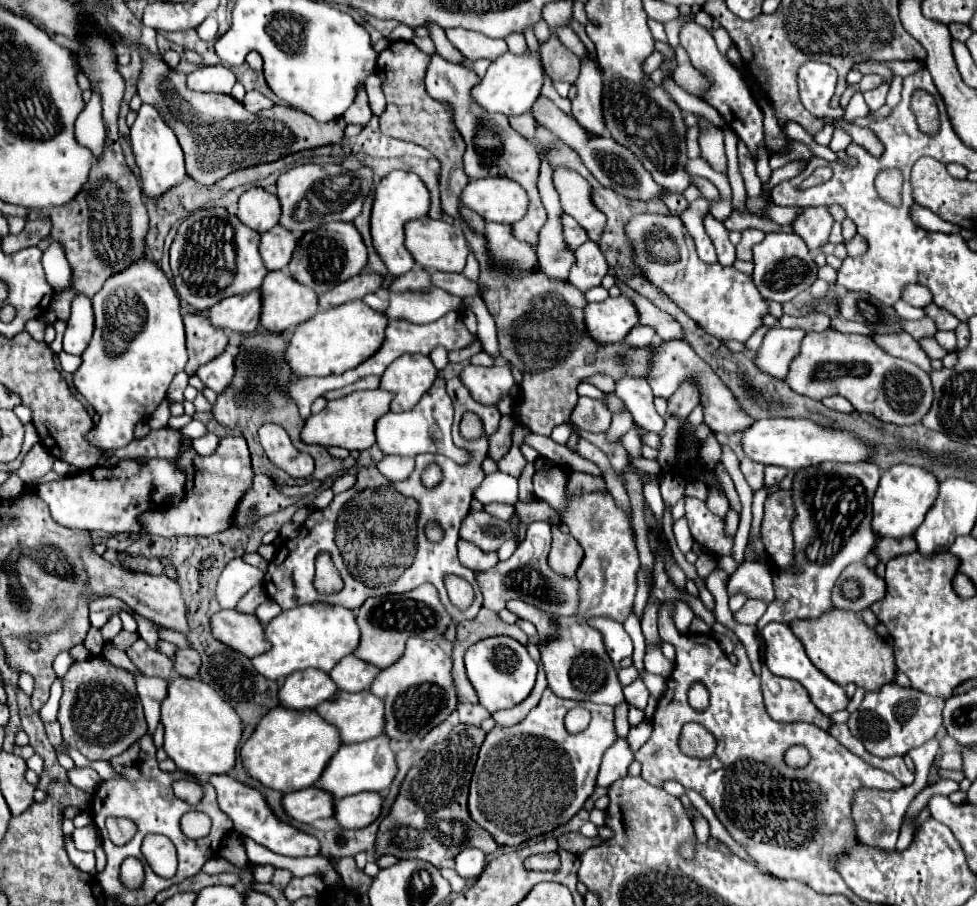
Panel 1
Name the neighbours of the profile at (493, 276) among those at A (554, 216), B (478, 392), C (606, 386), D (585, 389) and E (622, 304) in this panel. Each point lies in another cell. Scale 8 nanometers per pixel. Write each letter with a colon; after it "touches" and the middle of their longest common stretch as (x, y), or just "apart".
A: touches (550, 276)
B: touches (506, 361)
C: touches (600, 374)
D: touches (577, 389)
E: touches (591, 335)

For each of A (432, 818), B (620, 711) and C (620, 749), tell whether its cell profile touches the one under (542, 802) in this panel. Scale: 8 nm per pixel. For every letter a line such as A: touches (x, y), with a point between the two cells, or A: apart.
A: touches (468, 796)
B: touches (614, 724)
C: touches (601, 761)

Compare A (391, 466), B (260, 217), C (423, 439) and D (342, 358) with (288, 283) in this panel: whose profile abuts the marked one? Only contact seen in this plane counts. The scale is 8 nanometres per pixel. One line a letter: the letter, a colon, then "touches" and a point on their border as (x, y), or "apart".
A: apart
B: apart
C: apart
D: touches (304, 321)

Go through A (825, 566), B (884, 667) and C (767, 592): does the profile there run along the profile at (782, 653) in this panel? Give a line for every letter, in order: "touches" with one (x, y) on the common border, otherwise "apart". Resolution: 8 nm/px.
A: touches (775, 621)
B: touches (810, 659)
C: apart

